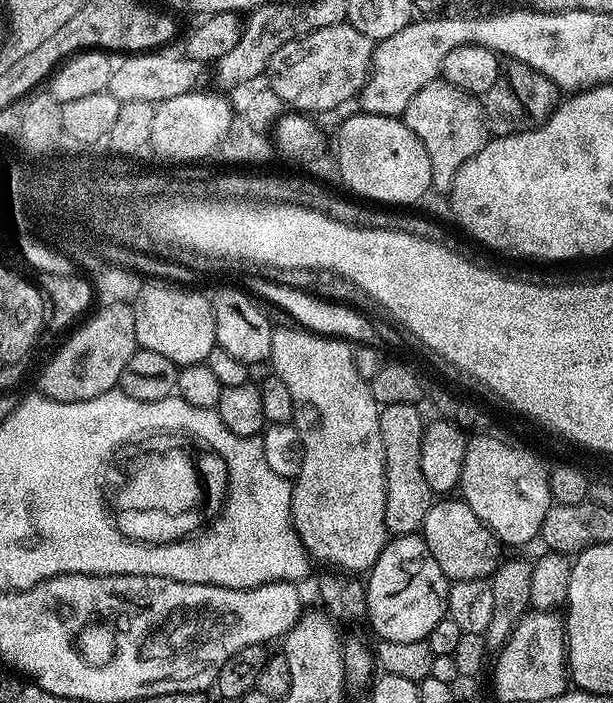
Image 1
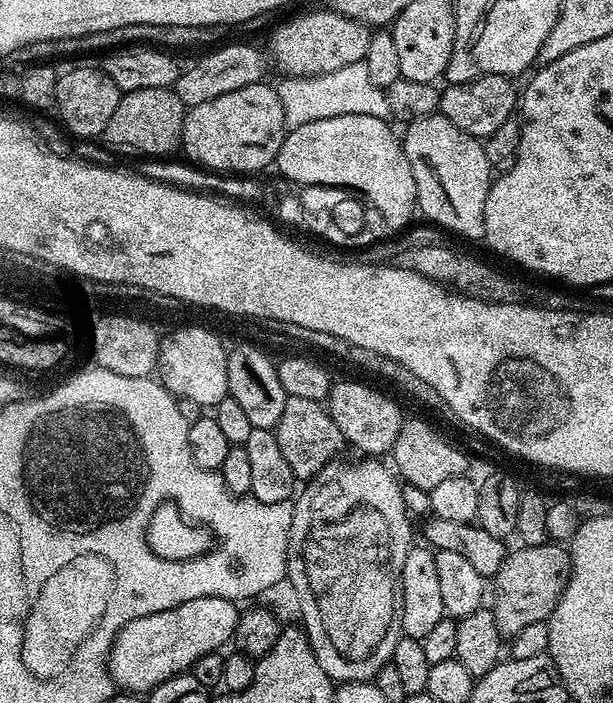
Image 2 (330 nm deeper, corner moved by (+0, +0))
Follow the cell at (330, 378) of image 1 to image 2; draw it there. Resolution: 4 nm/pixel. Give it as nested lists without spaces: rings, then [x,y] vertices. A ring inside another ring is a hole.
[[[360,458],[357,464],[340,463],[327,464],[307,481],[308,489],[295,497],[286,580],[296,591],[300,616],[304,619],[302,627],[322,670],[334,682],[353,684],[375,681],[378,670],[390,663],[394,646],[400,641],[400,579],[406,554],[414,546],[413,521],[404,505],[401,481],[387,463],[384,465],[376,458]]]

